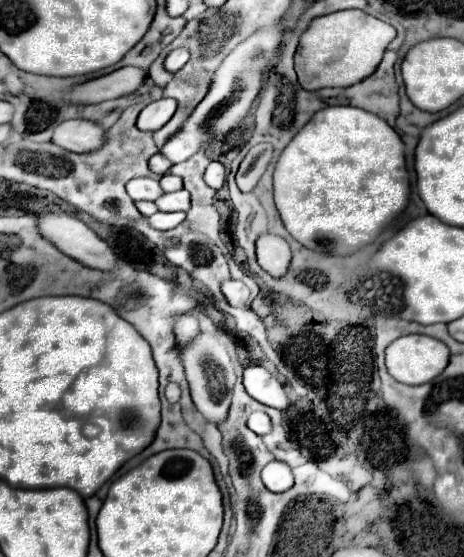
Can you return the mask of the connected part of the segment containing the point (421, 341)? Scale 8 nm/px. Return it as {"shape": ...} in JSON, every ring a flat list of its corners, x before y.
{"shape":[[424,334,402,336,386,348,386,368,390,376,410,386,434,380,446,368,448,358,448,346]]}

